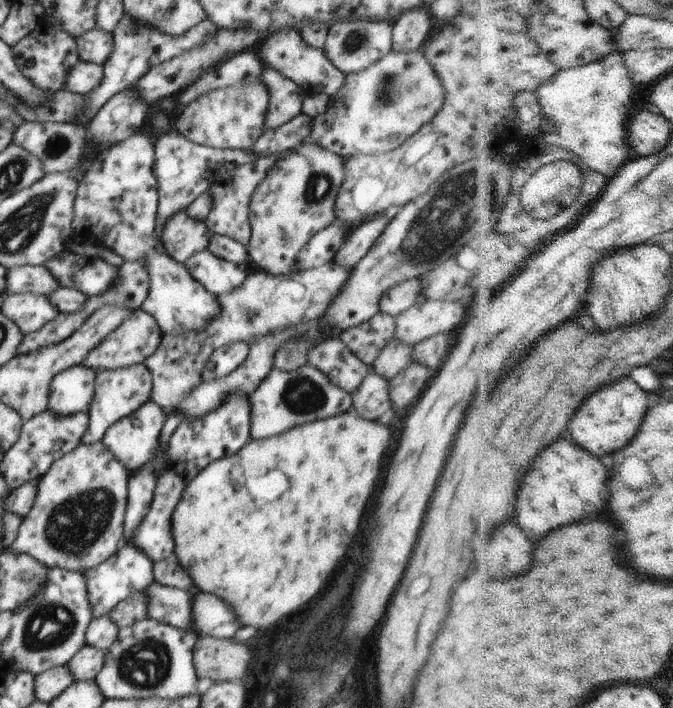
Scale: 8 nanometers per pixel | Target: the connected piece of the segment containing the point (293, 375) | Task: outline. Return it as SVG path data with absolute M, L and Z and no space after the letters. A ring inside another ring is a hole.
M308 364L296 370L285 371L273 368L270 374L260 382L258 388L248 397L250 404L250 438L266 439L282 434L294 426L336 416L350 410L352 395L340 386L336 386L318 368Z

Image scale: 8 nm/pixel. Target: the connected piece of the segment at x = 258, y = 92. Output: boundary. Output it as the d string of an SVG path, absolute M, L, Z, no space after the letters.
M262 80L248 84L232 84L226 88L216 88L198 96L176 116L172 128L206 147L224 148L228 150L244 150L250 148L265 130L266 112L268 112L270 92Z

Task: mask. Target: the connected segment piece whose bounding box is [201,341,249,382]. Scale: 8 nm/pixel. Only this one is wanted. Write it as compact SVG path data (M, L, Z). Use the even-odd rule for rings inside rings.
M242 341L218 348L209 356L201 372L201 382L212 382L214 379L224 378L227 374L234 372L246 360L248 352L248 344Z

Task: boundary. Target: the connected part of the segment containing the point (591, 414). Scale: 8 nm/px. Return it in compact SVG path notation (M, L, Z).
M630 376L628 380L620 380L620 384L614 384L612 388L604 388L604 392L588 400L580 416L576 416L576 420L572 422L572 436L584 448L588 448L588 452L604 458L632 444L648 412L650 412L650 394Z

